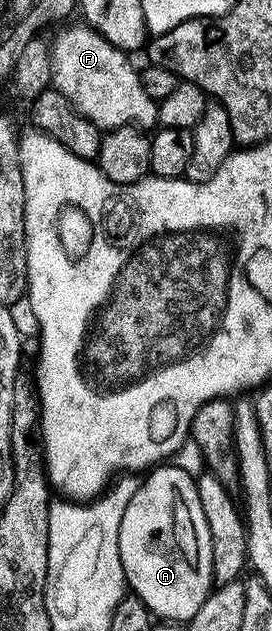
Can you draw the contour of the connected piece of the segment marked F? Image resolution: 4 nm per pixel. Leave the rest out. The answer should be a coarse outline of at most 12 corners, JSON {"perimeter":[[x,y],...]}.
{"perimeter":[[88,24],[52,42],[55,88],[103,131],[158,128],[138,66]]}

